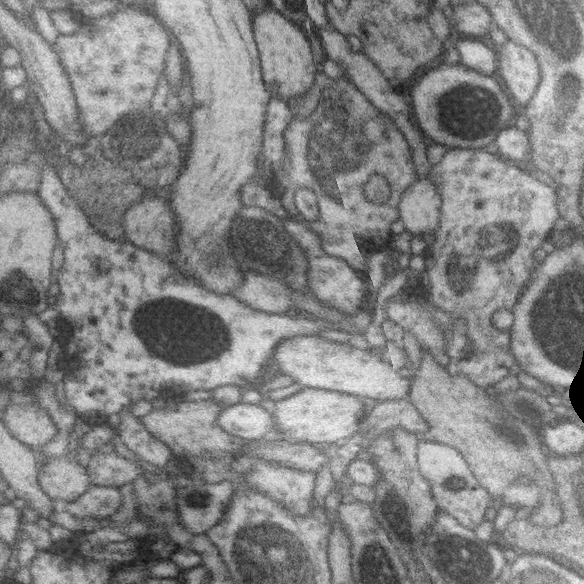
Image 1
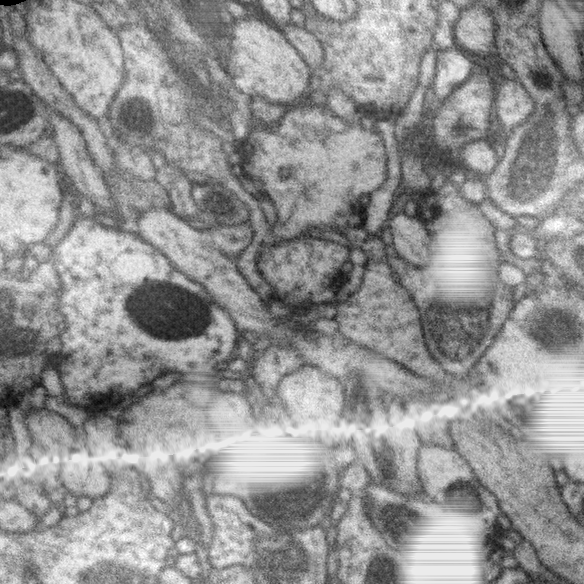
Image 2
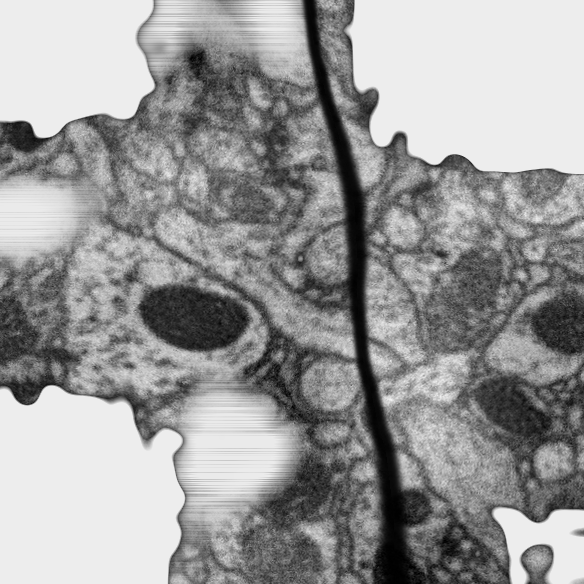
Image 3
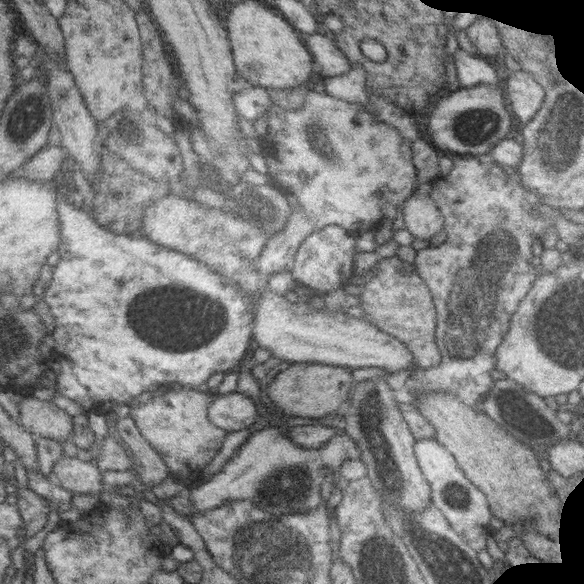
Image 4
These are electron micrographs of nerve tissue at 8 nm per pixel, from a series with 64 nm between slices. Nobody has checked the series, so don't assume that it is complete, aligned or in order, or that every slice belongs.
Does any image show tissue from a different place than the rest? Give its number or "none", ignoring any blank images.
none

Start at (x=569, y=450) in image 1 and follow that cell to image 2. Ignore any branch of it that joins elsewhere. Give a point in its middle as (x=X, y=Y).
(x=582, y=463)

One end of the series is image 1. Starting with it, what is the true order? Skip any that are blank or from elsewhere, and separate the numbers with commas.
1, 4, 3, 2

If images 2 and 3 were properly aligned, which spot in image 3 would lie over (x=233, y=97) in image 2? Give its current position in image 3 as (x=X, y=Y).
(x=261, y=84)

